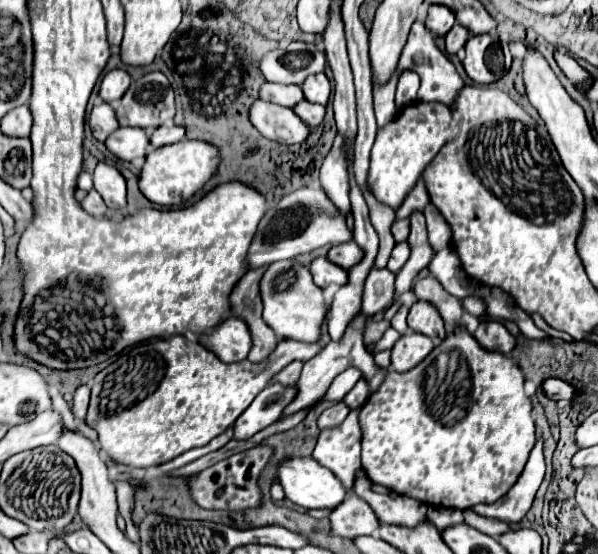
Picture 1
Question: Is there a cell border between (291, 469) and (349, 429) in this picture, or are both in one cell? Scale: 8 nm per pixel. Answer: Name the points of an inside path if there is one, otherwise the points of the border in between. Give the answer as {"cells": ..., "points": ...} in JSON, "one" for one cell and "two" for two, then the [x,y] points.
{"cells":"two","points":[[311,457],[322,464],[323,467],[332,469],[332,472],[342,481],[342,484],[345,484],[347,489],[350,490]]}

